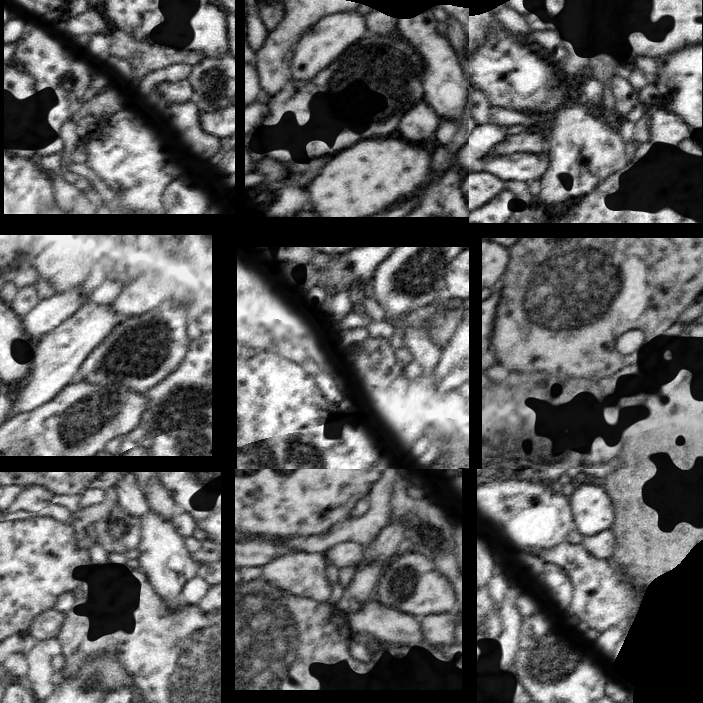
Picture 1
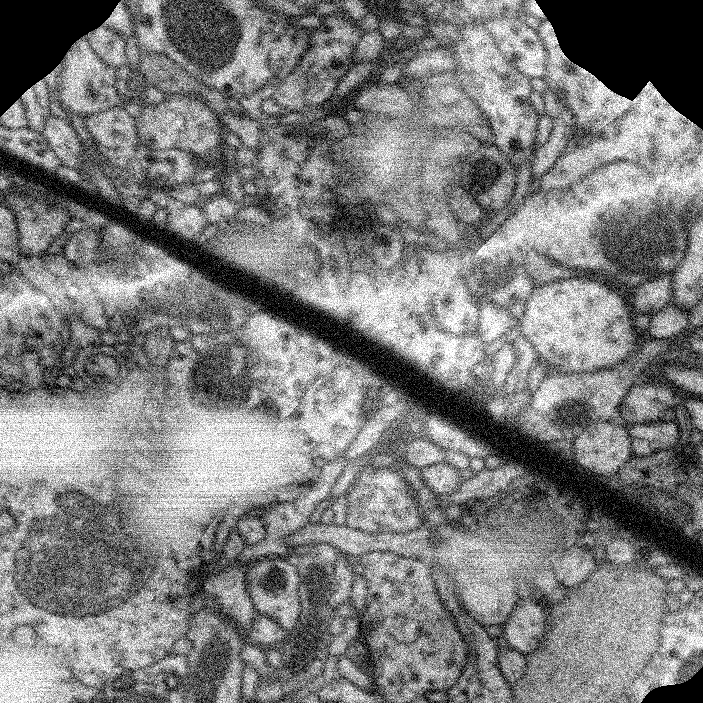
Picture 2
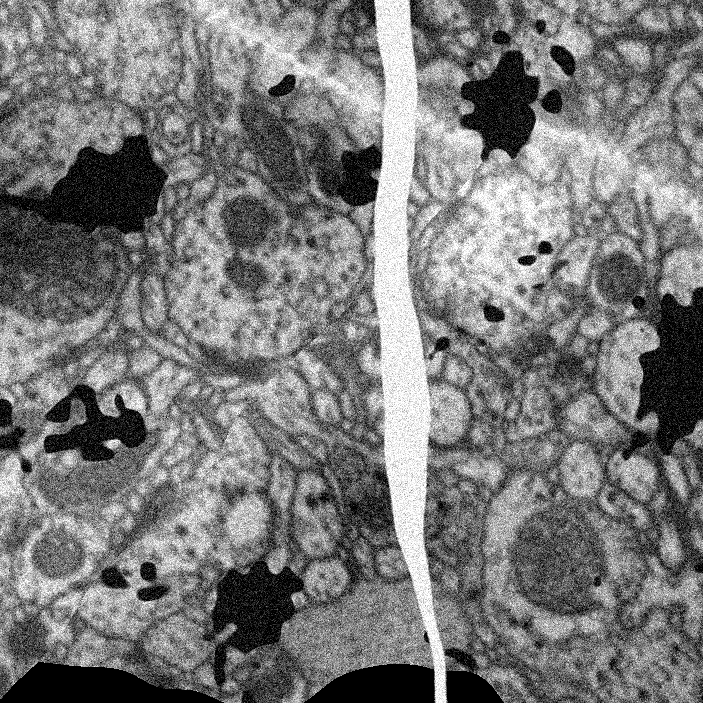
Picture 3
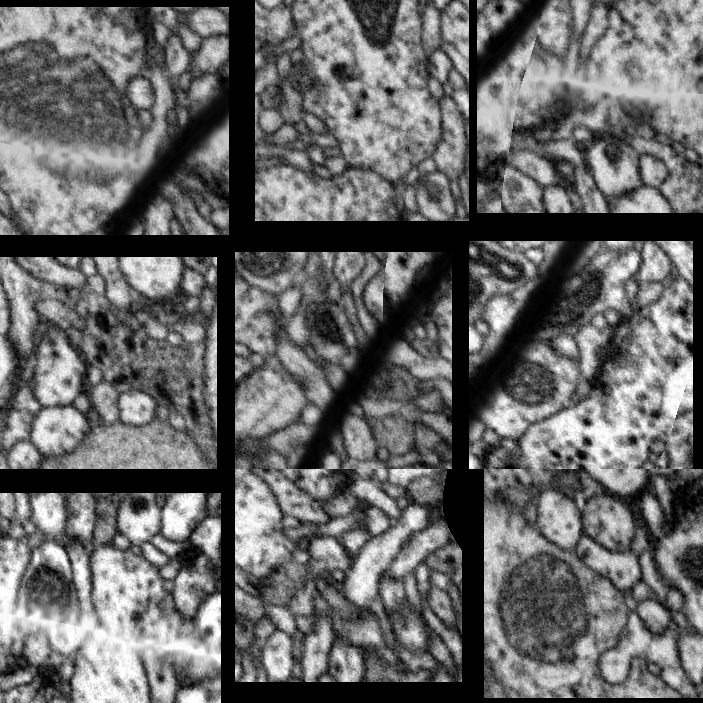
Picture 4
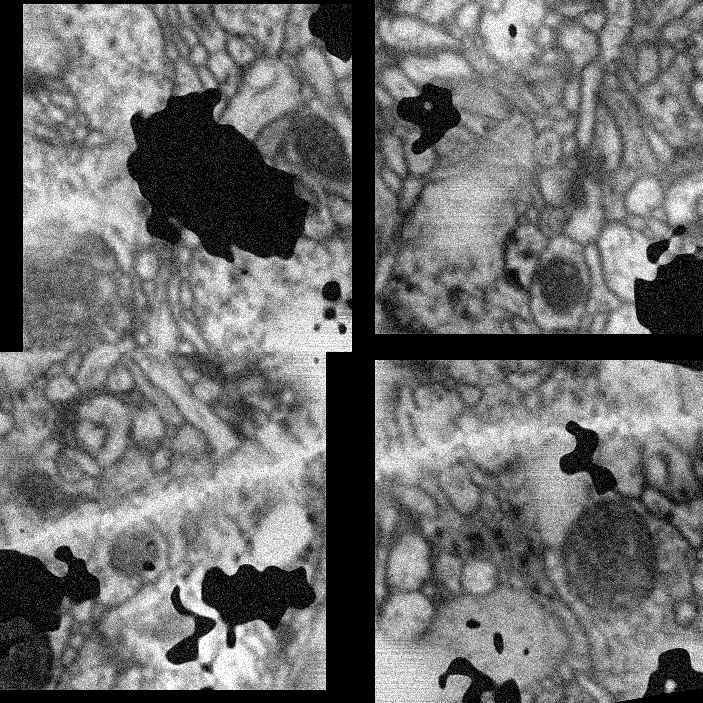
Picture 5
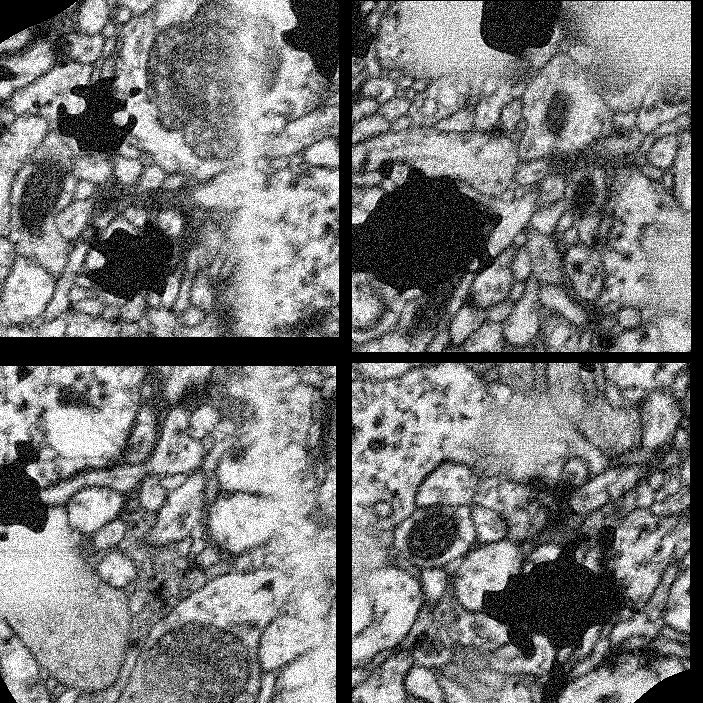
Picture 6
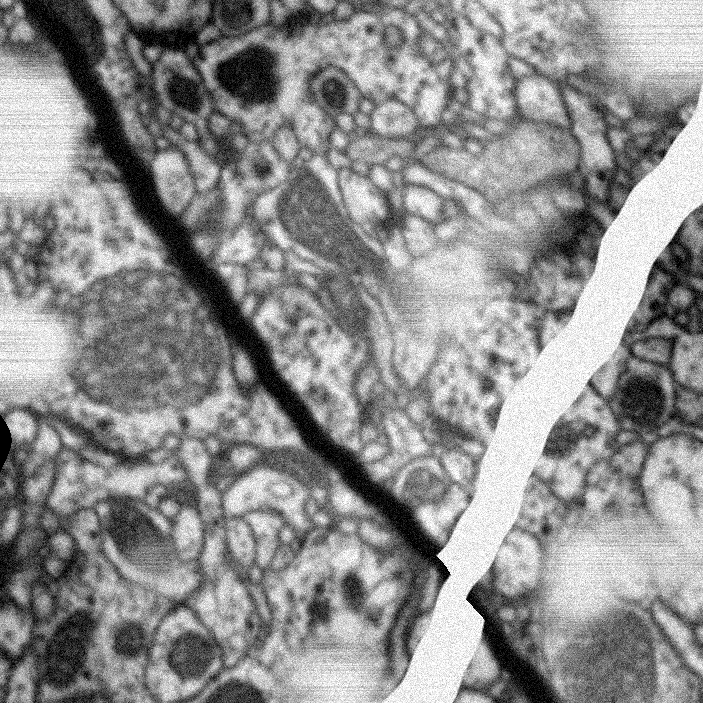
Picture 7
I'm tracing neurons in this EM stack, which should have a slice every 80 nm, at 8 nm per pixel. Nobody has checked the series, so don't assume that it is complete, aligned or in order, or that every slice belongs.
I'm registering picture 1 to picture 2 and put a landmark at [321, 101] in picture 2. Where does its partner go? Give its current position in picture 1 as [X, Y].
[84, 87]

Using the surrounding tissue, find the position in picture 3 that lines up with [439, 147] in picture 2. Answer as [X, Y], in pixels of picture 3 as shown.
[660, 141]

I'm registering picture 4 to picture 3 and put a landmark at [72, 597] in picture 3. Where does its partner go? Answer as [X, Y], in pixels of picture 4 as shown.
[551, 424]

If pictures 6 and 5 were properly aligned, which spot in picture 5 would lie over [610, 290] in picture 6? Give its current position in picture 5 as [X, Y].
[442, 21]

